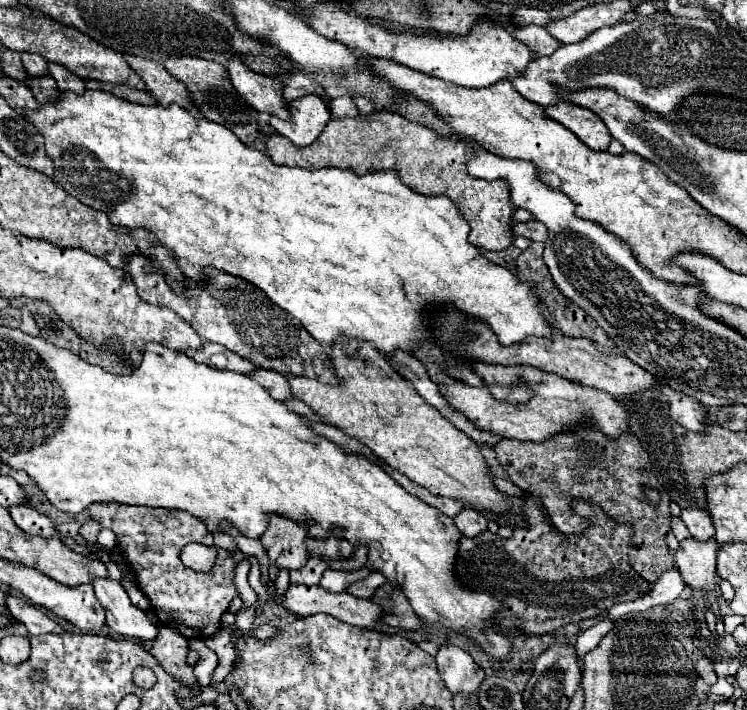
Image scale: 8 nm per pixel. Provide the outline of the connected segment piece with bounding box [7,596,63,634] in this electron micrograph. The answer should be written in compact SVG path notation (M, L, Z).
M7 596L7 608L11 616L27 628L29 634L63 634L63 628L51 616L17 596Z

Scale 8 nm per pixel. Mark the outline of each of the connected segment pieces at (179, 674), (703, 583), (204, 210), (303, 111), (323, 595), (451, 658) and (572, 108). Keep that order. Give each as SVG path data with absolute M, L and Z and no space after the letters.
M159 626L159 638L155 642L141 642L163 666L163 670L169 672L169 676L183 682L183 686L197 690L197 680L193 674L193 668L185 662L187 658L187 638L181 636L173 628Z
M689 538L675 552L675 564L681 578L693 590L711 592L717 584L717 542L699 542Z
M87 90L85 94L77 96L73 92L61 92L61 96L55 102L47 102L39 106L35 112L27 112L29 122L43 134L45 138L45 150L51 154L55 162L55 182L67 190L67 194L75 196L79 202L101 210L107 214L109 222L115 226L125 226L125 228L145 228L151 234L159 238L163 246L167 246L173 256L177 266L183 270L183 274L193 280L195 284L203 282L203 268L211 266L219 272L233 274L245 282L251 282L257 286L261 292L265 292L279 308L285 312L293 314L305 330L321 342L321 346L331 348L339 336L347 338L347 344L343 352L347 356L357 356L359 352L359 342L367 340L371 342L385 358L393 358L397 350L403 350L409 356L415 356L417 348L429 340L435 342L425 312L435 310L437 306L453 304L459 308L459 312L473 316L485 324L491 326L491 330L497 334L501 346L511 346L515 342L523 342L527 336L543 336L551 338L551 326L547 324L547 318L541 308L541 298L535 292L533 282L521 282L515 274L511 274L507 268L501 268L497 264L491 264L473 244L469 244L469 224L465 218L459 214L457 206L447 198L447 196L423 196L413 192L407 186L401 186L399 176L395 172L369 172L365 176L359 176L351 170L341 170L341 168L321 168L321 170L305 170L305 168L289 168L289 166L279 166L275 164L267 154L253 150L239 142L231 130L225 126L213 124L209 120L197 120L193 118L187 110L181 106L141 106L141 104L131 104L123 98L117 98L109 92L101 90Z
M315 96L291 102L289 112L291 120L281 120L277 116L271 116L271 126L277 130L277 134L287 136L295 146L313 144L327 126L327 122L331 120L327 104Z
M303 584L287 588L283 608L291 610L295 616L311 616L325 612L341 622L359 628L369 628L381 618L379 606L373 604L371 600L355 598L347 592L333 594L321 586L303 586Z
M441 646L435 662L439 676L451 694L471 694L485 678L485 672L473 662L473 658L457 646Z
M559 102L555 106L547 106L545 114L551 120L569 128L591 150L607 150L613 140L607 126L597 114L573 102Z

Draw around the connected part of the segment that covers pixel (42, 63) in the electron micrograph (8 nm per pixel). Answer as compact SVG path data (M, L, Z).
M21 54L21 56L23 56L23 66L27 68L27 72L31 76L41 78L41 76L49 74L49 64L43 56L39 56L39 54Z

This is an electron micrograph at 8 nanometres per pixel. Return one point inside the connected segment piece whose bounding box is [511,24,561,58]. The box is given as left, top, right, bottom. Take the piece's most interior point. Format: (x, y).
(536, 38)

